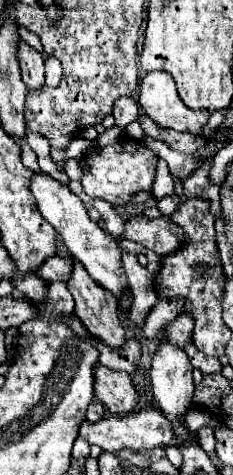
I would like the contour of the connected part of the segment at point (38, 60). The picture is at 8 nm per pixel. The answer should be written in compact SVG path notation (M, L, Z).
M22 39L18 41L16 55L20 61L24 85L28 89L36 89L38 85L44 85L44 59L42 59L42 55Z

